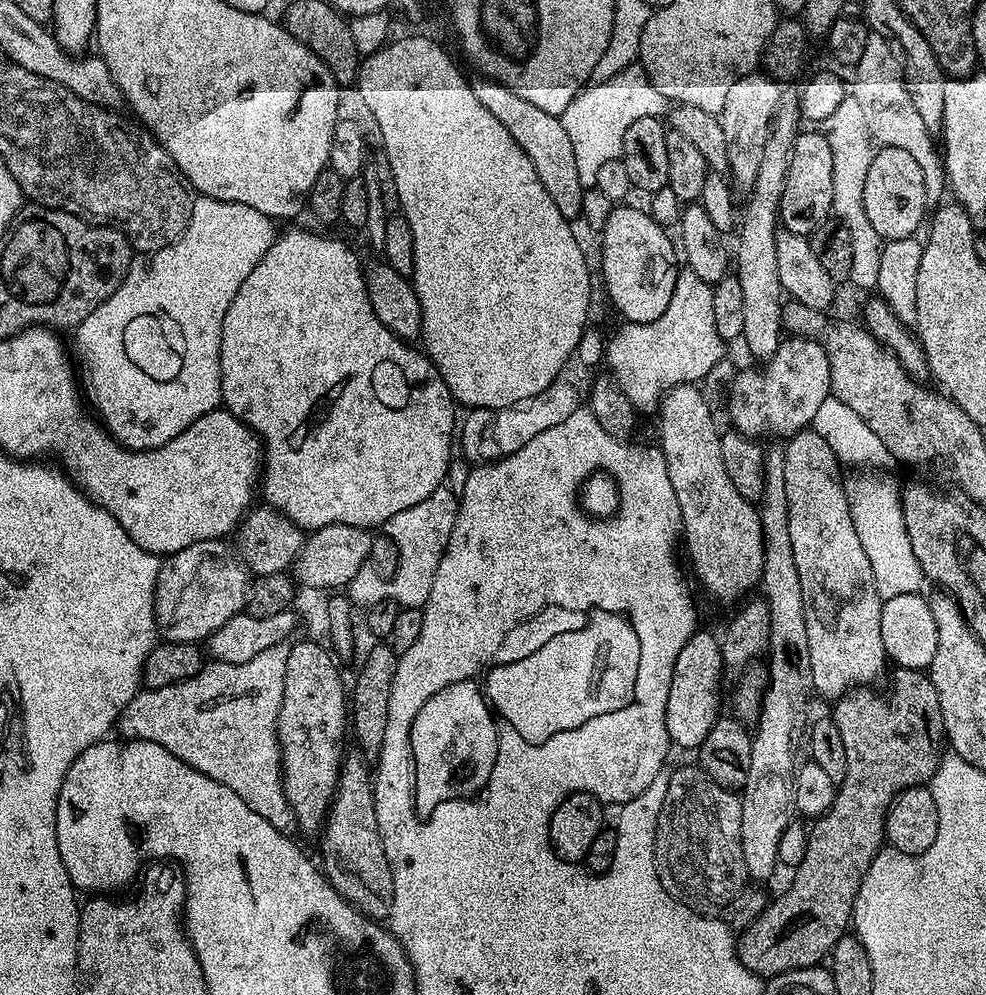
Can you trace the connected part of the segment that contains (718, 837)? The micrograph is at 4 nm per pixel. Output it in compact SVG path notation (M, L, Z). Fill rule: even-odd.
M699 767L680 768L666 780L666 802L662 802L656 827L656 873L666 890L682 906L703 916L715 917L746 887L748 867L742 854L742 806L733 789L718 786Z

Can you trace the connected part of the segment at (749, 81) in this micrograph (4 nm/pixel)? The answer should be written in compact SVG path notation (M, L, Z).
M753 74L741 76L730 89L726 106L719 112L718 117L723 133L726 134L726 146L729 147L729 162L733 173L751 173L755 169L758 163L756 147L762 146L770 138L772 123L782 103L780 88L782 88L781 81L773 80L767 74Z

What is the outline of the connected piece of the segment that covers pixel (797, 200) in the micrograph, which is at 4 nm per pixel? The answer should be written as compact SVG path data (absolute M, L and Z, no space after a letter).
M801 131L794 142L794 150L790 158L790 166L786 174L786 186L782 190L780 199L779 223L787 231L796 235L811 237L822 225L829 223L833 215L832 203L834 202L834 154L830 152L830 142L826 142L823 131L808 132Z

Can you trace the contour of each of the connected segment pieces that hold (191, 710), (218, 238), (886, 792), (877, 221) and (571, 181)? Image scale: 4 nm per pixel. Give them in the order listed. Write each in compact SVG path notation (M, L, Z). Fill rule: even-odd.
M287 643L274 646L247 666L201 667L196 676L171 684L159 690L141 690L136 693L118 721L118 732L124 740L145 740L154 742L170 750L179 760L186 762L194 770L230 786L250 810L262 814L266 822L281 830L291 829L296 823L296 815L284 793L284 773L280 770L280 740L276 736L276 723L282 706L284 693L284 671L288 661Z
M197 195L192 201L192 217L188 223L188 229L184 231L183 238L162 250L151 253L147 257L148 264L142 265L141 268L139 266L133 267L129 271L128 277L122 282L122 286L118 286L118 290L114 290L114 294L110 294L110 298L106 298L106 302L102 302L102 306L98 306L98 310L94 310L89 316L81 319L80 325L74 329L74 336L76 336L74 360L78 365L78 380L82 385L82 392L86 400L86 395L88 395L89 401L87 400L87 403L90 408L90 403L92 403L93 409L91 408L91 411L102 421L108 435L113 440L117 440L122 447L143 450L162 446L166 442L170 442L170 438L178 438L178 434L182 434L182 430L186 430L194 422L198 422L198 418L202 418L208 412L215 412L221 407L220 339L222 338L222 322L226 318L226 310L230 310L230 302L234 302L234 294L238 294L242 282L246 282L246 278L250 278L254 266L258 266L258 262L266 254L266 250L270 250L277 235L278 228L274 221L266 214L258 214L258 210L253 210L251 206L242 206L238 202L226 202L225 200L215 200L209 196Z
M903 666L897 667L892 676L892 693L883 696L872 692L871 687L853 688L851 692L835 701L831 720L837 724L846 750L846 776L835 789L832 806L826 815L819 817L814 826L807 829L808 845L805 857L794 869L796 877L792 885L773 899L768 908L755 922L739 933L736 942L736 956L754 975L771 978L783 972L793 972L799 968L814 968L820 960L829 955L835 944L849 931L852 923L852 907L862 878L870 870L870 862L886 844L884 819L888 817L888 807L896 795L906 788L931 785L940 759L946 755L946 737L942 710L938 702L938 690L934 690L931 678L920 670Z
M884 146L873 155L870 174L866 176L864 205L867 217L874 230L878 230L881 241L915 237L920 223L925 223L929 211L926 202L926 182L922 182L922 169L914 158L914 152L903 146Z
M487 78L481 79L472 84L474 95L478 97L478 102L510 130L514 137L514 142L522 146L522 150L534 162L534 170L538 170L538 178L542 178L542 186L546 186L546 194L554 198L554 206L564 215L564 219L572 222L575 216L584 208L584 195L586 189L584 183L578 178L578 162L574 162L574 146L570 146L570 137L566 135L566 130L558 116L546 114L546 110L538 110L534 102L526 102L526 98L518 98L514 90L496 83Z

